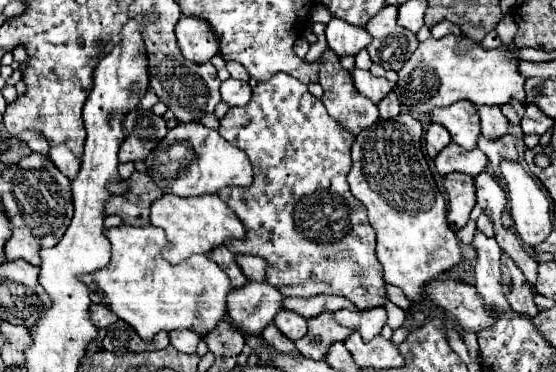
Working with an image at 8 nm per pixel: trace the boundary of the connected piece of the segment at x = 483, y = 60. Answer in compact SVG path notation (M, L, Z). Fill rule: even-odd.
M444 36L440 40L428 38L418 44L406 66L398 72L398 96L400 104L410 114L430 112L434 106L448 106L458 100L470 100L476 106L496 104L506 100L522 100L524 78L516 70L516 58L510 54L514 46L500 46L496 50L484 50L478 42L466 36Z

